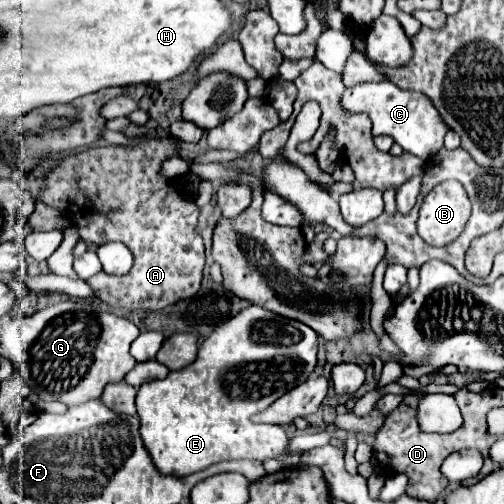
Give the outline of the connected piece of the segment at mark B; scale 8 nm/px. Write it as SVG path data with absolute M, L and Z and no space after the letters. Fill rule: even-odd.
M454 180L438 184L422 202L418 234L432 246L454 242L470 218L470 200Z

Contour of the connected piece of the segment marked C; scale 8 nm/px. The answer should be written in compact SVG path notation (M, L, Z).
M388 80L380 84L358 84L342 94L340 104L348 114L368 114L372 120L372 136L388 134L404 148L404 152L420 156L422 160L430 160L444 146L448 126L430 100L420 92L402 90Z

